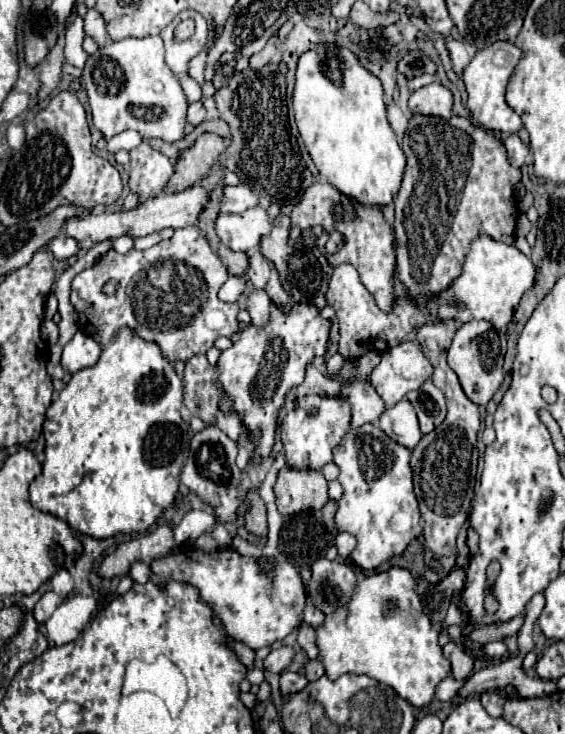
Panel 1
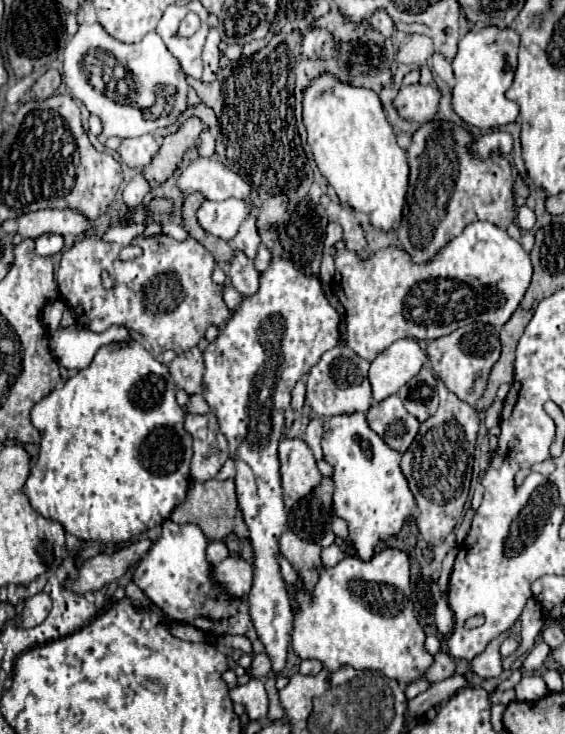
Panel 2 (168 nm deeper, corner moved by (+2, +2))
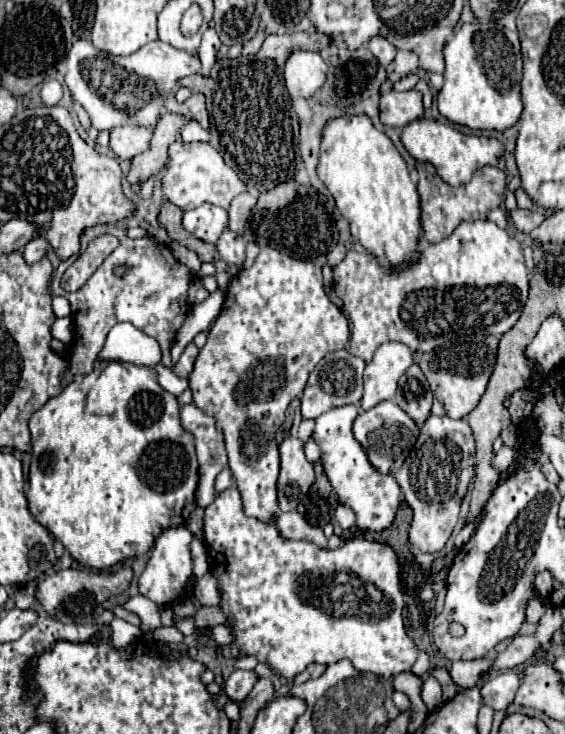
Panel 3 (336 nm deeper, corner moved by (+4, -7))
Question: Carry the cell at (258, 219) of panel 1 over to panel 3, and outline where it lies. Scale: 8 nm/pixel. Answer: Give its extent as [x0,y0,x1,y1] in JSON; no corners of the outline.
[184,203,228,243]

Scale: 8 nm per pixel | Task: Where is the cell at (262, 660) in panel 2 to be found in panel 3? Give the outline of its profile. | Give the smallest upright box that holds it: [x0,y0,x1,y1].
[224,671,258,701]

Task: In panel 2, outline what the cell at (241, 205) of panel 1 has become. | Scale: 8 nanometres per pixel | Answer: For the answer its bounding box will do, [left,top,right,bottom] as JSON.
[176,156,250,200]

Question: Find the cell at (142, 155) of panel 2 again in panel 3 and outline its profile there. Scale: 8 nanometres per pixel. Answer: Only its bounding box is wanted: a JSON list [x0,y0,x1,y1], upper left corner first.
[110,127,152,161]

